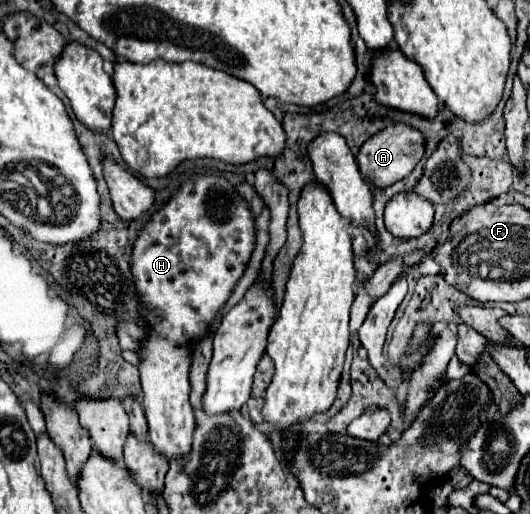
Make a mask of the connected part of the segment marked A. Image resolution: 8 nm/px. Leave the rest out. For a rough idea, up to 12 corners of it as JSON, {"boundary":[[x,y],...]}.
{"boundary":[[409,125],[361,145],[361,175],[377,189],[407,177],[425,151]]}

